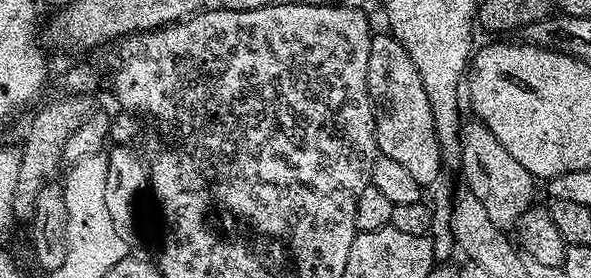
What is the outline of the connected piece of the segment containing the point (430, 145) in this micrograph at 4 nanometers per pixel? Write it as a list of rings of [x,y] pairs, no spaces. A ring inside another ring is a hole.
[[[377,32],[373,36],[370,63],[366,63],[366,83],[376,115],[376,148],[379,156],[402,163],[402,168],[410,171],[410,176],[418,179],[422,187],[428,187],[442,173],[430,99],[426,99],[418,67],[414,67],[410,55],[406,55],[406,47],[402,47],[402,43],[398,43],[395,37],[384,33]]]

